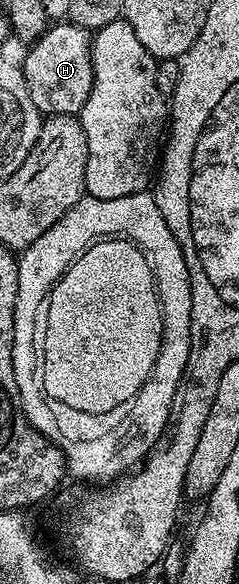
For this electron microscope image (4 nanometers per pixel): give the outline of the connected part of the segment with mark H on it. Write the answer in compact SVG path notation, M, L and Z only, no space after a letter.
M58 21L47 26L43 35L30 44L26 60L21 60L20 66L26 88L32 97L32 105L36 105L43 116L81 116L88 93L92 93L94 80L91 46L91 32L69 21Z

